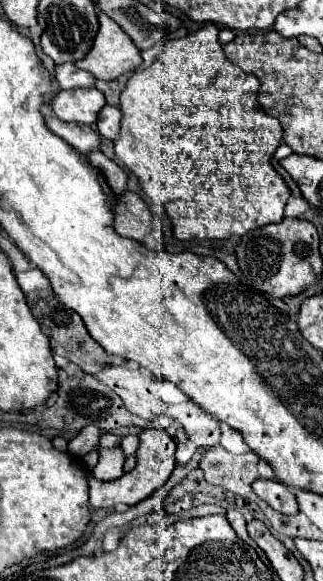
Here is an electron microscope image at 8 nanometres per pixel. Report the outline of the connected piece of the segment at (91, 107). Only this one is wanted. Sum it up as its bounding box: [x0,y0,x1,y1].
[51,87,107,125]

